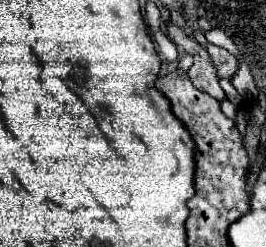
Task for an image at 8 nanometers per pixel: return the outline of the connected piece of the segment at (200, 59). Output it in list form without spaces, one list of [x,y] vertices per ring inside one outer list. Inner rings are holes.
[[[168,23],[168,37],[176,45],[182,45],[184,51],[194,57],[194,65],[188,71],[188,77],[194,83],[194,87],[200,89],[200,91],[204,91],[204,93],[208,93],[208,95],[212,95],[218,101],[224,101],[226,93],[220,87],[220,77],[216,73],[216,67],[212,65],[212,59],[210,59],[206,47],[202,47],[194,39],[186,37],[184,31],[180,27],[176,27],[174,23]]]

